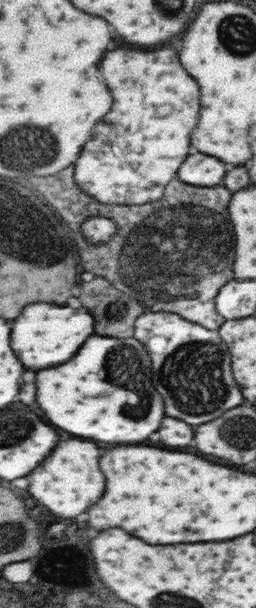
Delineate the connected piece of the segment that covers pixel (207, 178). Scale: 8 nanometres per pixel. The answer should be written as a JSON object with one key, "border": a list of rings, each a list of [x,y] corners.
{"border":[[[194,153],[180,165],[180,183],[186,185],[196,185],[196,187],[214,187],[222,183],[222,173],[226,173],[226,165],[222,169],[222,163],[214,157]]]}

